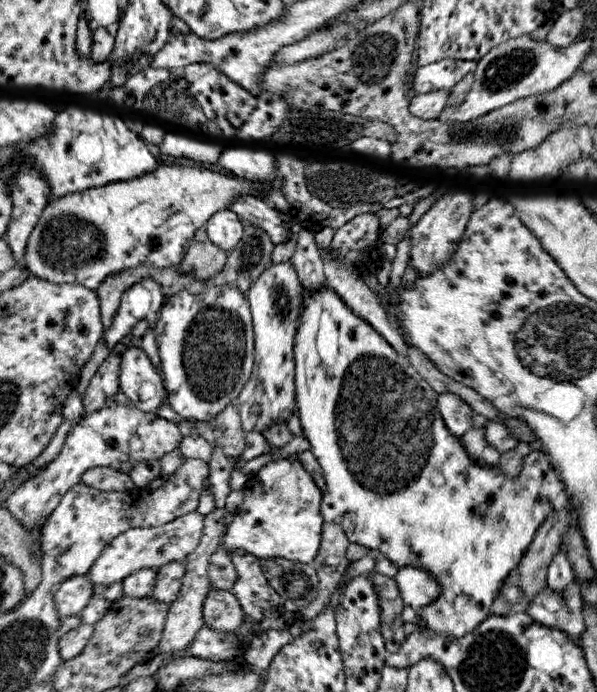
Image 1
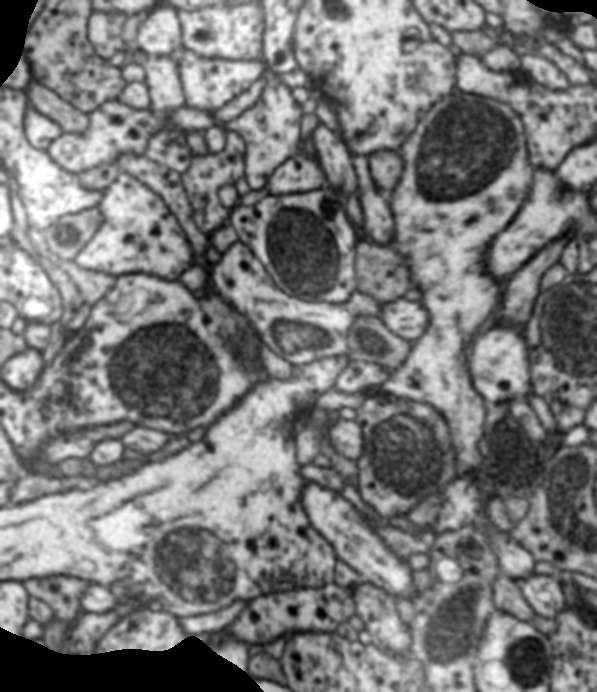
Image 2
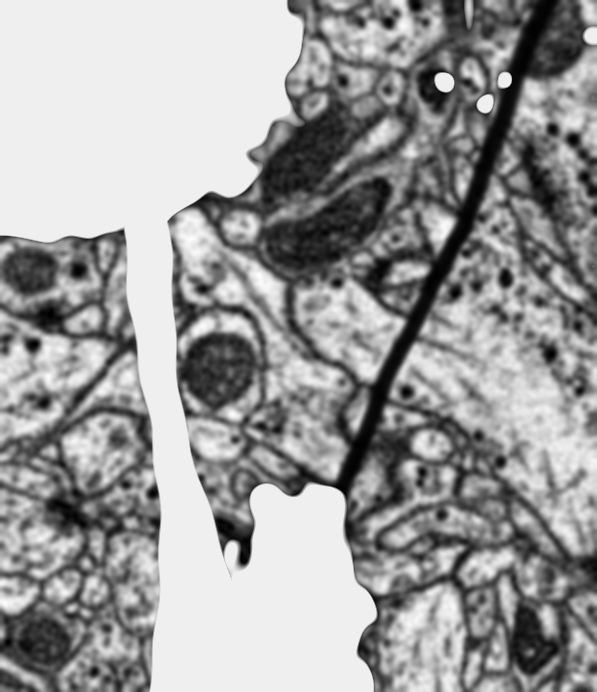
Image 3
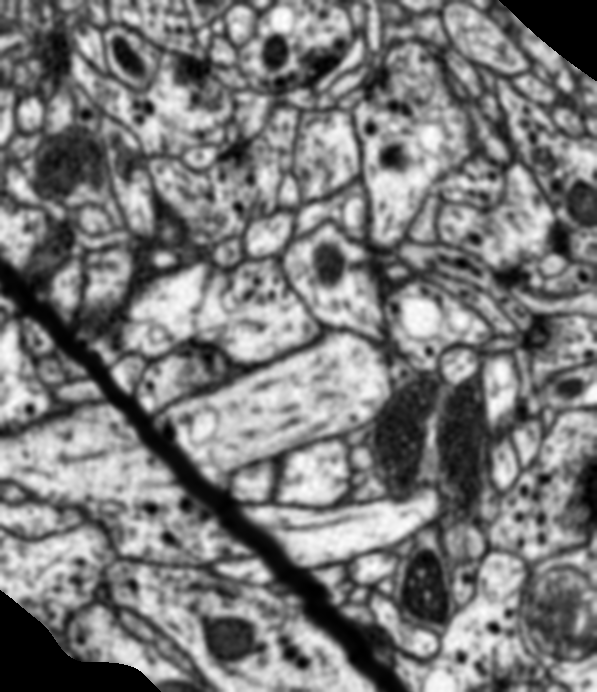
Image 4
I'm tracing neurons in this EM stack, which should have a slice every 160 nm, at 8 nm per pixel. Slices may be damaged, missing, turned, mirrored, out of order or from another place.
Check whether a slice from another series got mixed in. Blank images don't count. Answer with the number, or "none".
none

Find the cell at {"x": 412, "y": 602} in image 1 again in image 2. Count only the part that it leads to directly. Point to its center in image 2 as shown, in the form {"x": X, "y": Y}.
{"x": 19, "y": 372}

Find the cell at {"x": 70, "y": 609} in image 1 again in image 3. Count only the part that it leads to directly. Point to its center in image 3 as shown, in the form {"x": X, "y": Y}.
{"x": 13, "y": 595}

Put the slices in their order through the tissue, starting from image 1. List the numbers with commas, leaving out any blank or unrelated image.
1, 2, 3, 4

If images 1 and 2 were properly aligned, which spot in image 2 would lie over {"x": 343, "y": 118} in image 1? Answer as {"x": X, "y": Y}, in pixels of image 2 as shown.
{"x": 533, "y": 499}

